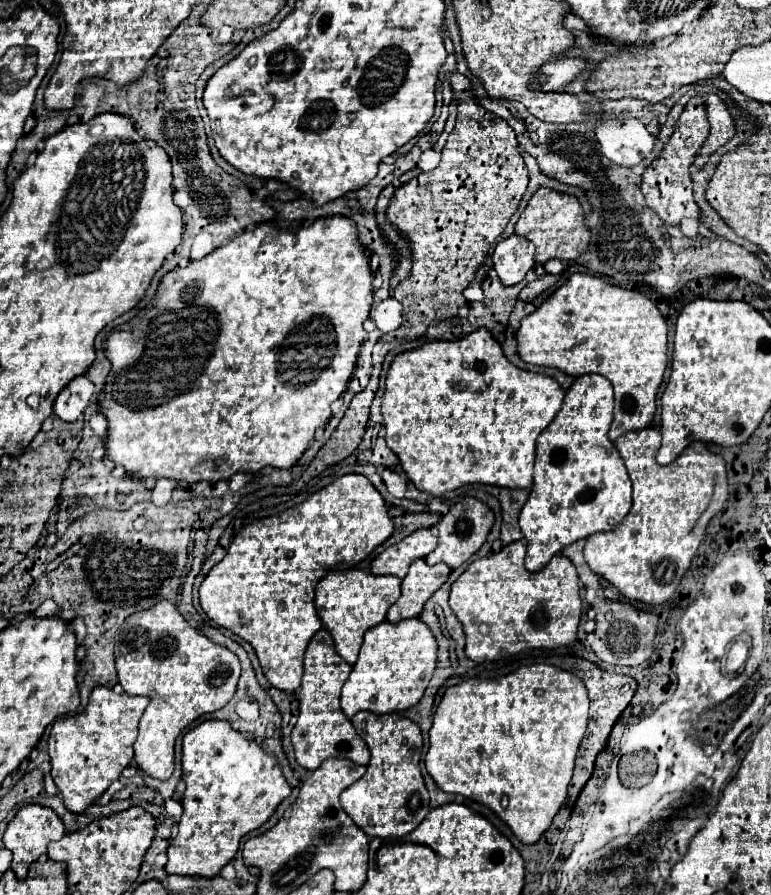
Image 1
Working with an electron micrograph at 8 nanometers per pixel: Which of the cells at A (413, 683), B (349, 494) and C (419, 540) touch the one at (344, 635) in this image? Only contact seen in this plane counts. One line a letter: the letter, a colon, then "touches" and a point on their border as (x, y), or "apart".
A: touches (363, 636)
B: touches (315, 588)
C: touches (385, 574)

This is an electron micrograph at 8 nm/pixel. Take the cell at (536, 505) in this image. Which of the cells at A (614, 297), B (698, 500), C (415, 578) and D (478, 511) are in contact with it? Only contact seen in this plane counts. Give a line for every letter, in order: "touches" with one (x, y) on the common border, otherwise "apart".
A: touches (613, 397)
B: touches (631, 493)
C: apart
D: apart

